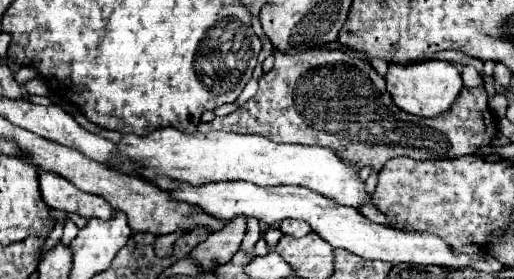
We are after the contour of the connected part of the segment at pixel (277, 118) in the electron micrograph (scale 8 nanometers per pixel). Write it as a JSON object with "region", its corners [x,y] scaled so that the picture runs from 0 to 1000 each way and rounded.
{"region":[[[533,179],[533,244],[506,280],[506,315],[490,358],[471,373],[459,401],[416,423],[412,437],[393,437],[385,466],[440,466],[467,480],[506,480],[521,487],[533,509],[549,516],[615,516],[638,523],[650,545],[661,545],[673,573],[689,588],[724,595],[735,616],[735,588],[751,588],[759,566],[794,559],[794,566],[891,566],[903,552],[922,552],[934,523],[953,523],[969,480],[969,444],[961,409],[946,373],[942,308],[903,315],[875,387],[875,401],[852,423],[817,423],[778,394],[763,344],[751,323],[751,287],[724,244],[720,222],[677,201],[661,179],[595,179],[595,186],[541,186]]]}

